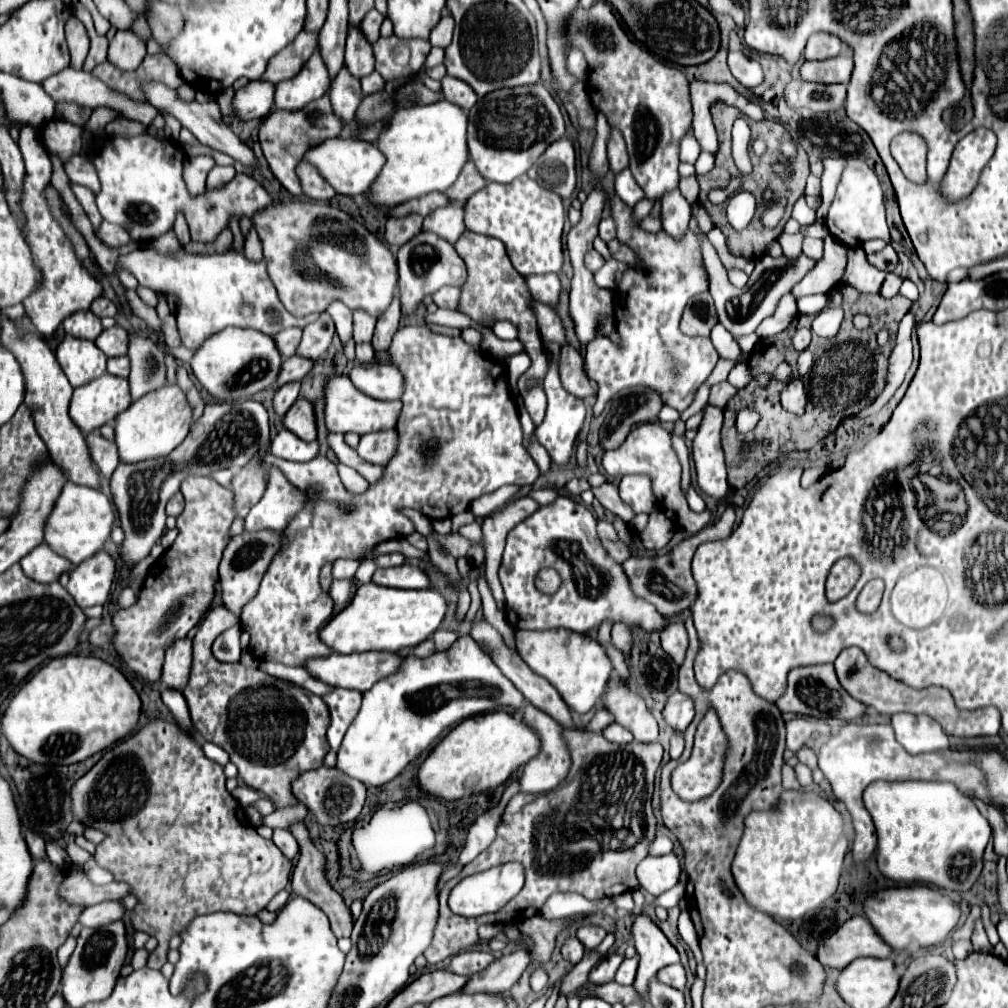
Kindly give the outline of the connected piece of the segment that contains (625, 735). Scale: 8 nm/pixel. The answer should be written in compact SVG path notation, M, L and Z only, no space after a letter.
M610 723L610 725L602 731L602 735L604 735L608 741L612 741L612 743L630 743L630 741L632 741L632 733L630 733L628 729L624 729L622 725L618 725L618 723Z

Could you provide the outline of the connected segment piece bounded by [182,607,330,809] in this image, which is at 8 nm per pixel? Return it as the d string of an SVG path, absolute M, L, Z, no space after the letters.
M212 607L200 621L200 627L197 624L188 632L187 637L194 638L194 657L188 685L182 693L186 701L190 701L190 717L198 735L222 745L222 749L230 753L230 761L238 767L238 777L250 789L264 793L276 809L290 807L290 785L294 777L302 771L318 769L330 751L326 739L330 713L322 697L260 671L260 661L252 653L244 653L240 663L218 661L212 655L212 643L236 623L240 621L232 611Z

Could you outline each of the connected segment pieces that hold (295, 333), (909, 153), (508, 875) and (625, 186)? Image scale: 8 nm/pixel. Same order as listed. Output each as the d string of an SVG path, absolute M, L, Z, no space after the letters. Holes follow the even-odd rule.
M290 327L290 329L284 329L284 331L274 335L274 341L276 341L284 359L292 357L296 353L300 339L302 339L302 329L298 329L298 327Z
M904 131L894 137L890 149L904 175L914 183L922 183L926 175L926 141L918 133Z
M504 863L500 867L492 867L488 871L482 871L478 875L470 875L466 879L462 879L458 885L452 889L449 895L448 903L450 909L464 917L478 917L483 914L494 913L504 907L513 897L515 897L524 885L524 867L520 863ZM496 901L502 903L496 903ZM475 902L477 903L490 903L491 909L479 908L475 909Z
M624 169L622 173L616 175L616 193L618 193L618 197L620 197L623 202L631 207L634 207L634 205L644 197L644 191L642 191L642 187L636 183L636 179L632 177L630 169Z

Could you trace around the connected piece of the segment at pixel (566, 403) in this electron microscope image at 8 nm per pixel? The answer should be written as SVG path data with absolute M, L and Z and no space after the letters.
M546 345L546 351L550 355L550 369L548 369L543 381L543 388L547 396L547 409L544 421L535 429L535 435L539 443L550 453L550 457L556 459L558 465L566 465L572 455L572 447L576 443L576 437L582 429L582 423L586 417L586 407L584 407L582 399L570 395L560 383L560 377L558 377L560 345Z

